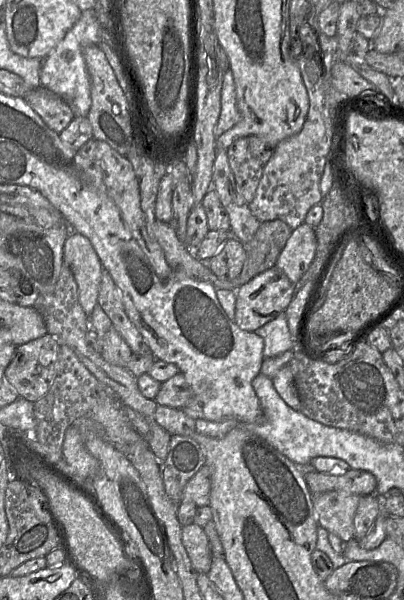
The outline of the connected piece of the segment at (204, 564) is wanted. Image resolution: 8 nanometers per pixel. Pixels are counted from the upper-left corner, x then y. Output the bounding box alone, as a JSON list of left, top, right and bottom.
[182,523,212,574]

